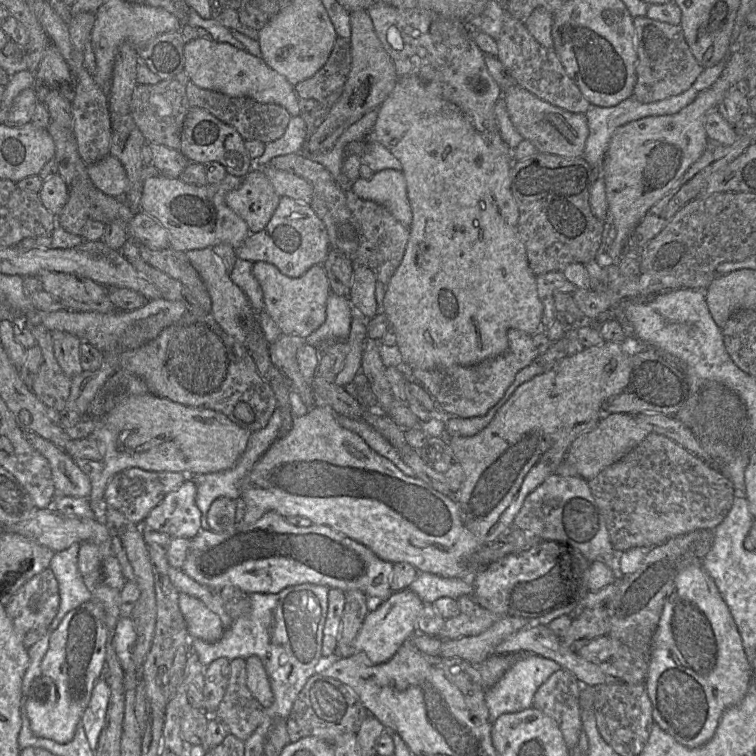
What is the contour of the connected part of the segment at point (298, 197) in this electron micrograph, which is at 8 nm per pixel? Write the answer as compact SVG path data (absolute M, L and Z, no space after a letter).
M270 164L262 168L280 197L289 197L304 204L311 204L313 187L304 178L273 168Z

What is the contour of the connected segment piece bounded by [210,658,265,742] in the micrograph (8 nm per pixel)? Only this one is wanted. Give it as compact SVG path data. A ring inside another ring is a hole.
M230 661L230 678L226 693L210 717L221 718L232 734L246 742L265 720L265 708L254 698L246 683L246 661Z

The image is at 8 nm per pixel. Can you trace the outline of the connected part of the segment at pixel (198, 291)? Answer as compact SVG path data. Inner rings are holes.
M138 243L138 247L141 259L180 281L194 296L204 313L211 313L211 297L199 273L187 258L186 252L176 251L171 247L163 250L151 250L140 243Z

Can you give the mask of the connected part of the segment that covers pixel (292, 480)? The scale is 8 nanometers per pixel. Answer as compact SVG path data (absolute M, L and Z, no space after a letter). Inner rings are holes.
M317 405L316 407L310 408L306 415L293 418L293 425L290 432L283 438L276 439L272 443L243 480L243 491L241 495L245 502L243 524L252 524L269 511L275 511L285 518L292 516L306 517L312 524L327 525L350 539L361 543L384 561L393 564L408 562L419 572L428 572L444 578L458 578L465 582L473 582L474 576L480 569L510 553L516 553L513 545L502 541L496 540L490 543L481 543L463 524L459 514L458 504L455 500L437 491L418 477L404 474L392 461L374 451L362 437L341 426L338 422L338 416L343 415L337 415L330 405Z

